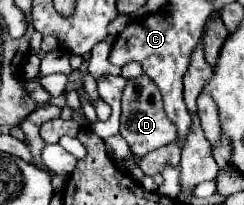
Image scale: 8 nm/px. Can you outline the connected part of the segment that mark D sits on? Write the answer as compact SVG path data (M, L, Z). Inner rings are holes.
M147 74L127 80L127 86L125 86L123 98L121 98L121 130L119 130L119 134L129 142L131 150L137 158L143 158L145 154L177 140L177 128L165 114L161 92Z

